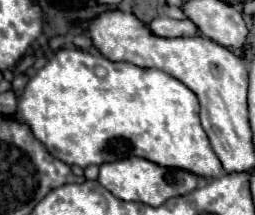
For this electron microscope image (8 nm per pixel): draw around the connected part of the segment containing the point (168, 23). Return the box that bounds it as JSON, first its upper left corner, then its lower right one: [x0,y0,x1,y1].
[149,16,199,38]

